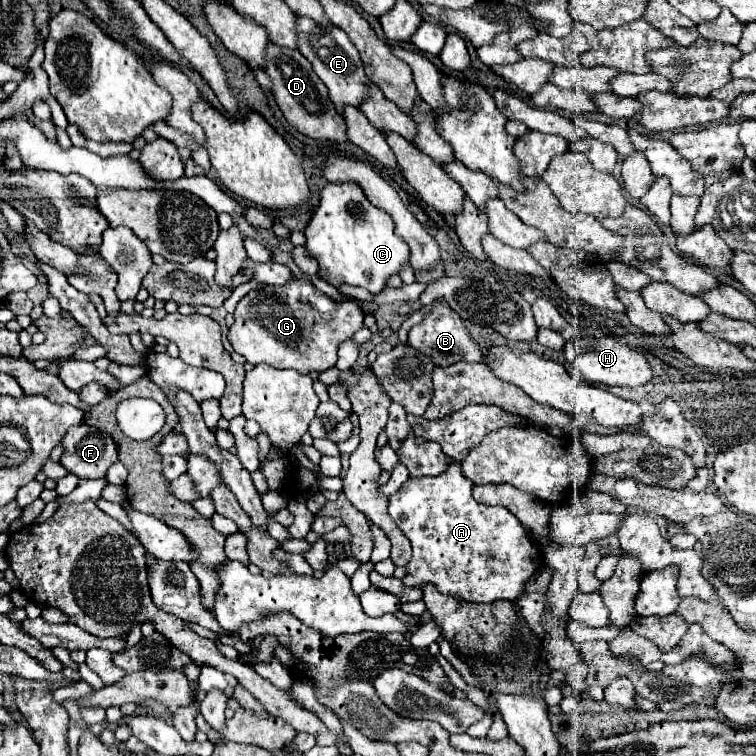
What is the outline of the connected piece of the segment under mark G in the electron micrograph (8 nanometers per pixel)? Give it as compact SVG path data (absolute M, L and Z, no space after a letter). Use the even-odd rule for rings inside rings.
M293 278L289 284L283 286L263 286L257 290L251 290L247 296L243 296L233 312L235 322L229 328L229 342L237 354L241 354L249 364L267 362L275 368L293 368L301 374L311 372L325 372L335 366L337 362L337 348L343 340L353 336L359 328L363 328L363 310L355 302L335 302L327 294L319 292L307 278Z

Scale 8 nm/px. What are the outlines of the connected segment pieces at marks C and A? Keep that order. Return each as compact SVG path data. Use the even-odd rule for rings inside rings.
M327 184L321 202L305 228L305 250L317 260L321 280L339 288L343 282L359 286L371 294L381 294L387 280L409 262L409 246L395 236L393 220L387 212L373 206L355 184Z
M451 464L447 472L439 476L409 478L401 490L389 496L389 516L399 530L409 538L413 556L407 564L409 574L403 578L407 586L433 584L441 594L455 596L467 602L495 602L495 600L517 600L525 592L529 578L543 566L543 554L531 544L521 522L505 508L483 506L471 496L473 482L461 474L459 464Z

